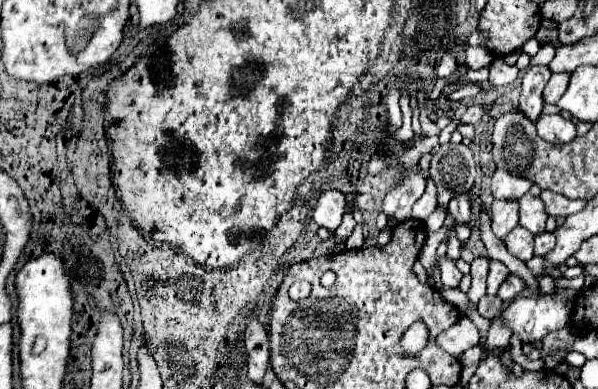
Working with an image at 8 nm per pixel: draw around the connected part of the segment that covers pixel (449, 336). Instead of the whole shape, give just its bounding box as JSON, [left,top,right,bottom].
[437,318,479,356]

